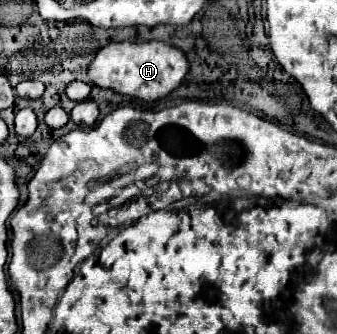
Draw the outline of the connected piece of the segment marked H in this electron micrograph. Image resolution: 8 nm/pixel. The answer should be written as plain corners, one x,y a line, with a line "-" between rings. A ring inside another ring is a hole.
147,41
147,43
109,43
103,47
93,63
89,65
89,77
95,85
113,89
123,95
139,97
141,101
155,101
159,97
169,95
177,89
185,75
189,63
183,51
161,43
161,41

